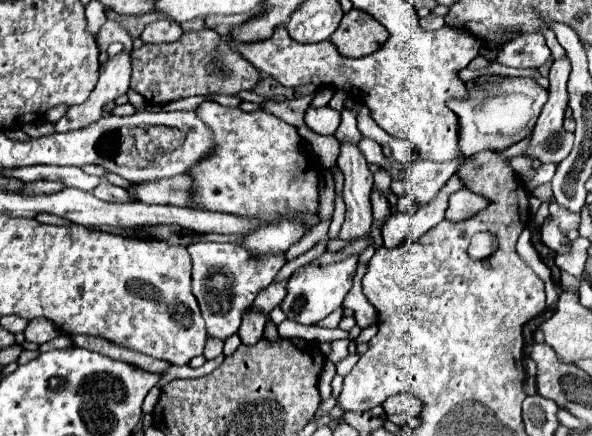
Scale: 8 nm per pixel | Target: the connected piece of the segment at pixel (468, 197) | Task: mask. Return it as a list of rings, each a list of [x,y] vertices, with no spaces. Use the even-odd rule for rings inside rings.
[[[463,188],[449,198],[449,208],[445,212],[445,220],[461,222],[472,217],[487,207],[489,200],[481,194],[475,194],[469,188]]]

